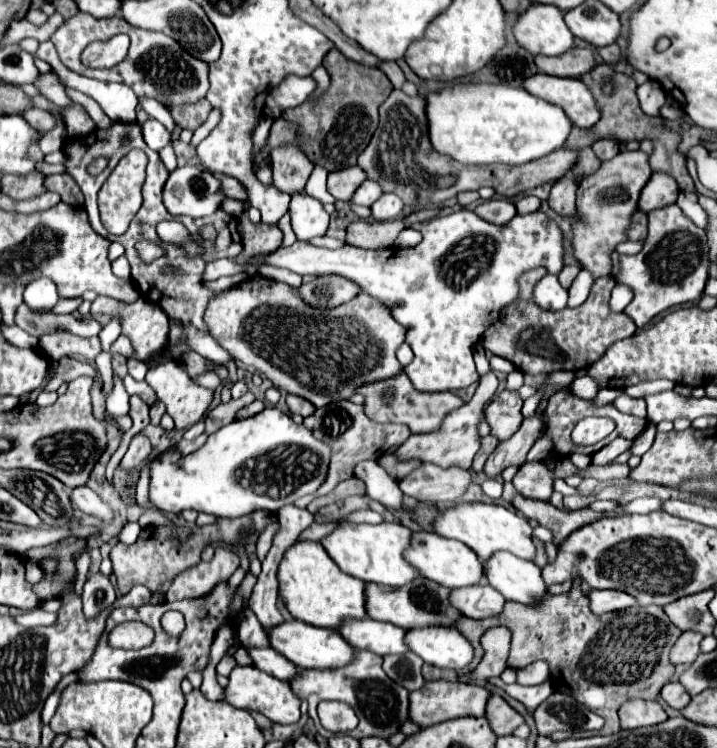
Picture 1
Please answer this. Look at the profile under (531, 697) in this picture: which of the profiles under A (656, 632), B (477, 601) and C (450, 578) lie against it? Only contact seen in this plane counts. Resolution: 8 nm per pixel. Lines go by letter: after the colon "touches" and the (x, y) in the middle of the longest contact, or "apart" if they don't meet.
A: touches (552, 684)
B: apart
C: apart

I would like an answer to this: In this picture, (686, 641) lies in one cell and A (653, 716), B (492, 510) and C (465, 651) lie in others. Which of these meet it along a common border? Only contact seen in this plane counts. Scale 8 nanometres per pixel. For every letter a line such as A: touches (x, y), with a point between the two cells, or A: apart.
A: apart
B: apart
C: apart

